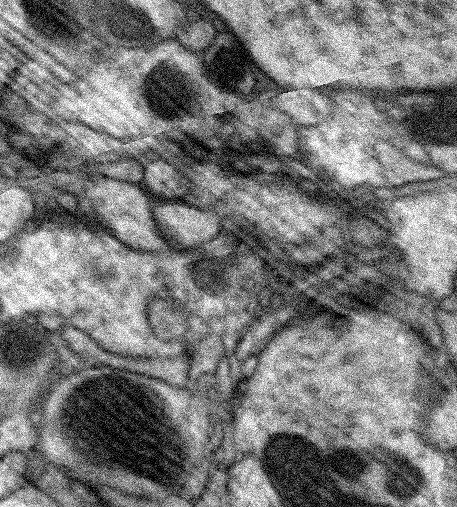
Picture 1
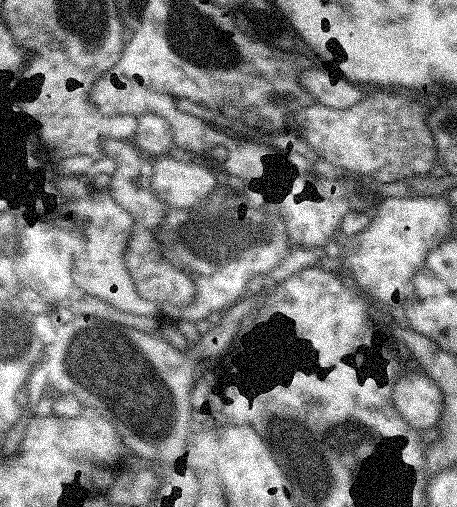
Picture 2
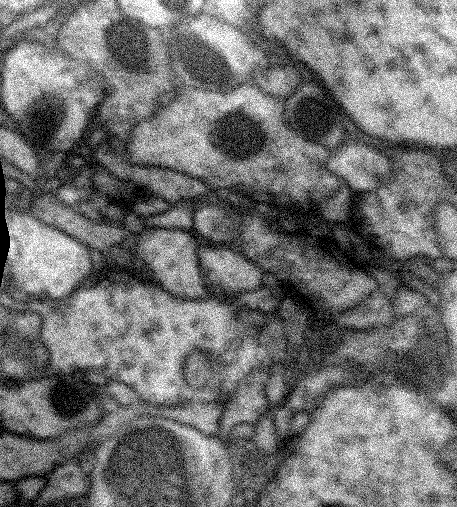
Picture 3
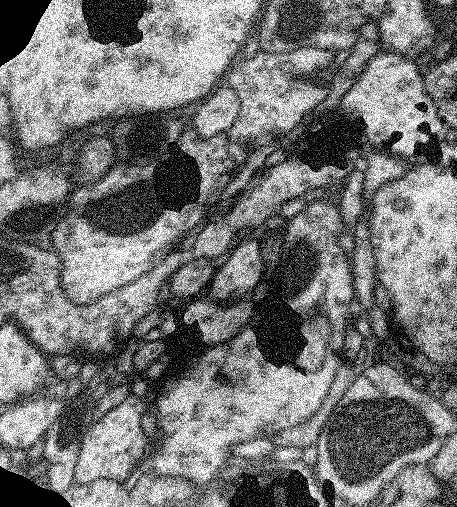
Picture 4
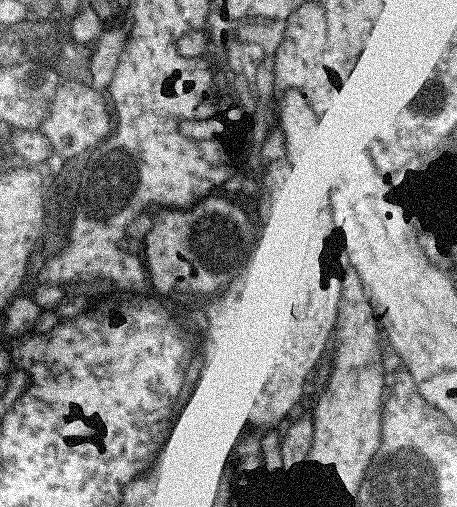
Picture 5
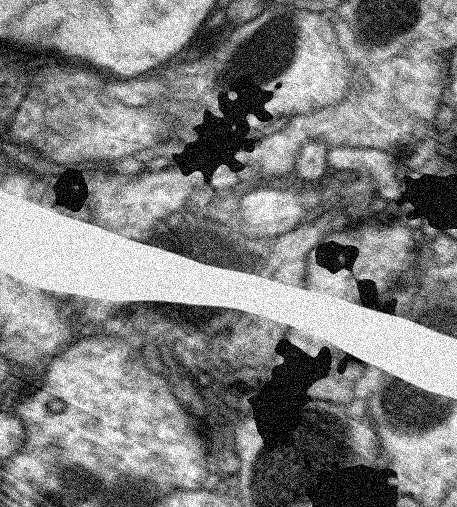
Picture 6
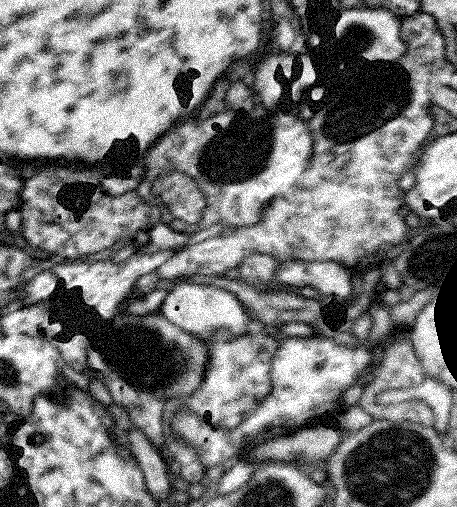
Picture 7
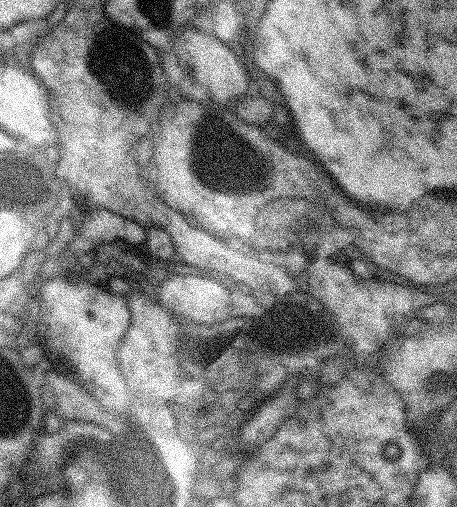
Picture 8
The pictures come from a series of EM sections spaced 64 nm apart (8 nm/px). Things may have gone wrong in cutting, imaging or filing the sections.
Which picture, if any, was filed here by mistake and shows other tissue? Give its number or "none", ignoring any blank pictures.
5

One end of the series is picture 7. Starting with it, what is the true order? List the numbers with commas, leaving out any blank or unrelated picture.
7, 8, 6, 2, 4, 1, 3

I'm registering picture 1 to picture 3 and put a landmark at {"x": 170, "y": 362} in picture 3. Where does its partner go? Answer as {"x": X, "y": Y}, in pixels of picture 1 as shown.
{"x": 133, "y": 311}

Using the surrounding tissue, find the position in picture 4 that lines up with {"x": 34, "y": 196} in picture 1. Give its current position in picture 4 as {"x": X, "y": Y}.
{"x": 134, "y": 394}

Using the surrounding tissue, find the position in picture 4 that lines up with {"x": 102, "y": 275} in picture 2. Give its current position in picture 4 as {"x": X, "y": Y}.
{"x": 290, "y": 393}

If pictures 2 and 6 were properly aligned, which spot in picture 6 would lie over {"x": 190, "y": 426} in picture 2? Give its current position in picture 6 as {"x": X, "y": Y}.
{"x": 240, "y": 492}

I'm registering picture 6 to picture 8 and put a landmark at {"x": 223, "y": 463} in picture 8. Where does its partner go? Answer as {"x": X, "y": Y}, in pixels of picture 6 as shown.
{"x": 216, "y": 438}

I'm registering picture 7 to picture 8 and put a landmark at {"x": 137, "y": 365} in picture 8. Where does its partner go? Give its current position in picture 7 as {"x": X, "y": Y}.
{"x": 248, "y": 397}

